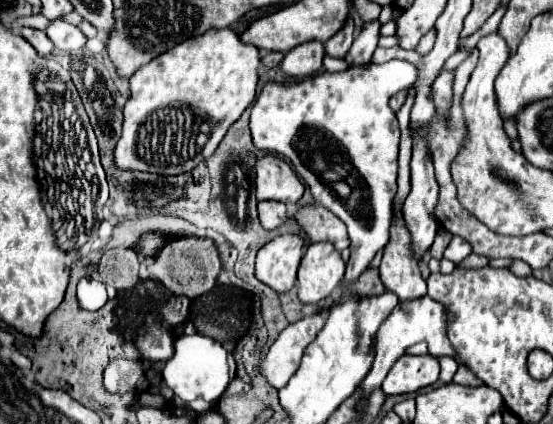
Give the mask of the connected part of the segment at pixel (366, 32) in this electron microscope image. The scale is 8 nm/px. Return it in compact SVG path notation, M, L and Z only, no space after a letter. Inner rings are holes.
M364 21L362 27L356 31L354 35L354 43L352 49L346 55L346 63L348 65L366 65L372 59L372 53L378 45L378 37L380 37L380 21Z

